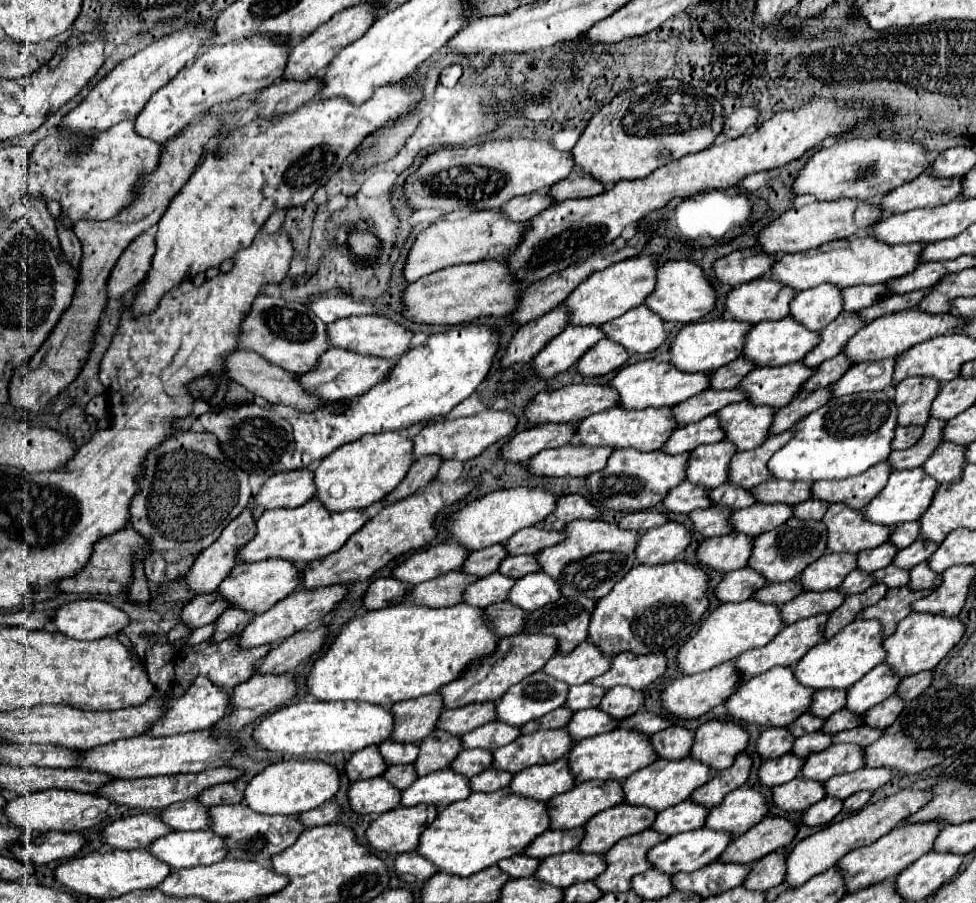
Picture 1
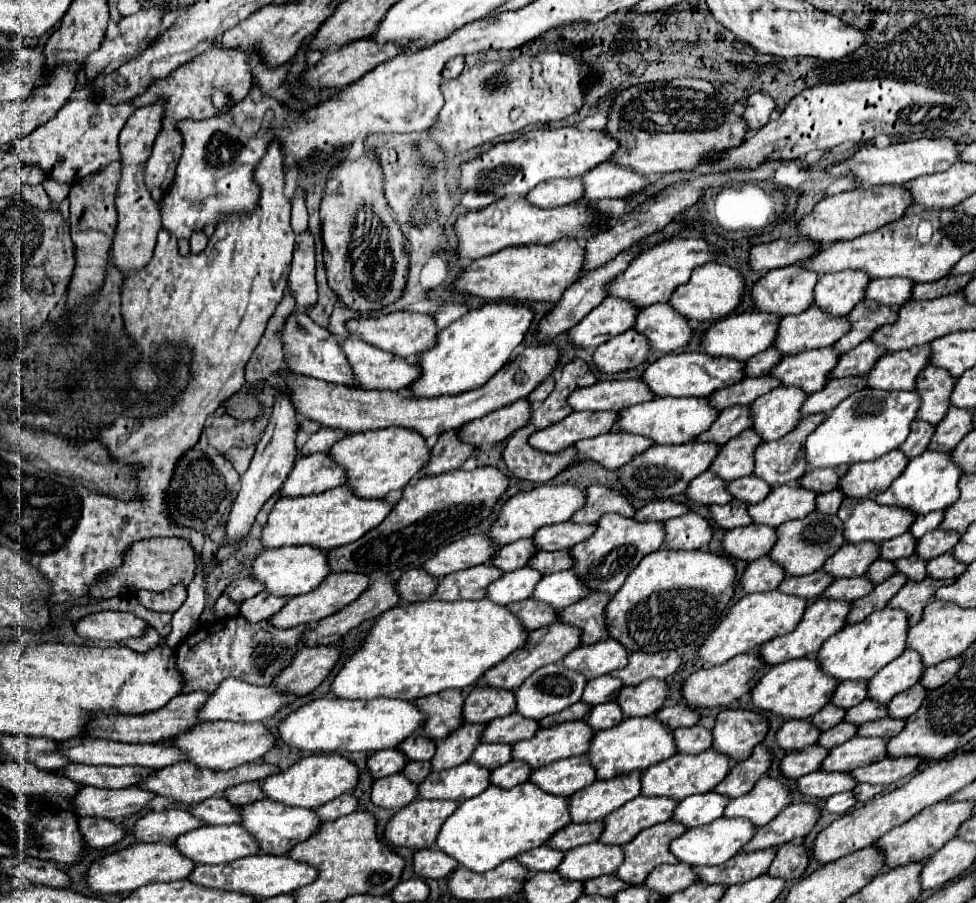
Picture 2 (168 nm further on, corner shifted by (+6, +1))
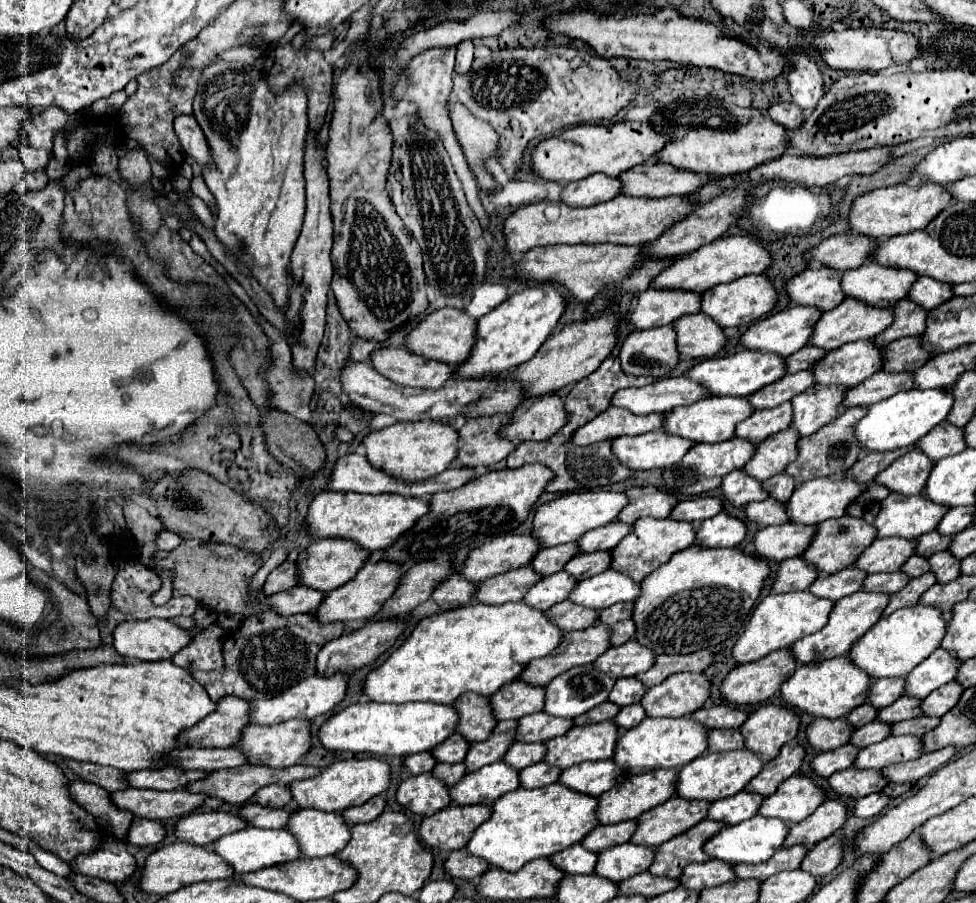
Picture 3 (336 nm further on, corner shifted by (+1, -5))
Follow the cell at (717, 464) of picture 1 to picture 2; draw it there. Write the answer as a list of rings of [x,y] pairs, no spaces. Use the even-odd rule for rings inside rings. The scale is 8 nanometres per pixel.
[[[744,430],[740,436],[732,438],[722,446],[718,458],[714,460],[712,470],[726,482],[732,482],[742,476],[750,476],[754,472],[754,452],[762,444],[762,438],[756,430]]]

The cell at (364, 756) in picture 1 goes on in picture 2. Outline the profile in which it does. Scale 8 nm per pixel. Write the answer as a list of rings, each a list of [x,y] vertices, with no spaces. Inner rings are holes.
[[[380,750],[378,754],[372,754],[368,758],[368,770],[372,772],[374,778],[382,778],[402,772],[408,762],[410,762],[408,756],[400,750]]]

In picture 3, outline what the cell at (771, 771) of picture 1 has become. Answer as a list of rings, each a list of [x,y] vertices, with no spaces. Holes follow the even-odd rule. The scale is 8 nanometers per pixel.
[[[851,744],[835,748],[835,750],[829,750],[829,752],[821,752],[819,756],[813,758],[811,772],[817,774],[817,776],[823,776],[823,778],[829,778],[831,774],[835,774],[839,770],[849,768],[853,758],[857,756],[857,752],[859,752],[859,748],[851,746]]]

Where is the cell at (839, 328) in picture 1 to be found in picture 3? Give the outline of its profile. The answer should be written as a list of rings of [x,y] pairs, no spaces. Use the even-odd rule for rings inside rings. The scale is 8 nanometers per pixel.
[[[903,298],[897,304],[893,304],[891,310],[893,310],[893,324],[885,332],[881,332],[881,336],[873,338],[875,346],[887,346],[889,342],[893,342],[897,338],[923,334],[923,324],[925,324],[927,312],[921,306]]]

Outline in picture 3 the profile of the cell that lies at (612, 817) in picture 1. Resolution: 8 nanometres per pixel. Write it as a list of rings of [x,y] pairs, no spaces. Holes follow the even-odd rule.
[[[671,798],[639,816],[639,828],[635,828],[635,836],[631,836],[631,844],[641,846],[657,846],[673,836],[687,832],[693,824],[701,822],[707,816],[709,802],[705,800],[683,800]]]

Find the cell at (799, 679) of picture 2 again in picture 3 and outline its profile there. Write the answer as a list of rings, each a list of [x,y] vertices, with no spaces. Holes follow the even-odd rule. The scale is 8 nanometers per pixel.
[[[839,656],[839,658],[831,658],[831,660],[797,666],[793,676],[789,676],[781,684],[779,694],[781,694],[781,700],[789,708],[797,708],[815,718],[843,718],[853,708],[857,708],[865,702],[869,682],[871,682],[869,676],[865,672],[861,672],[859,668],[855,668],[847,656]]]

